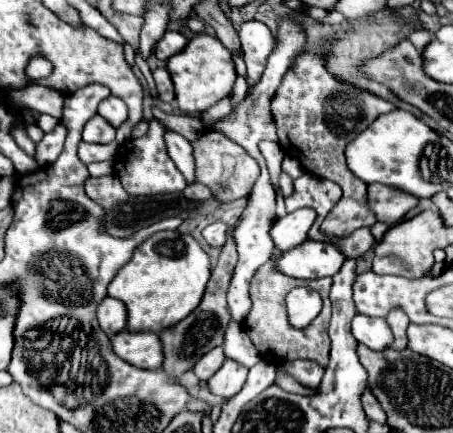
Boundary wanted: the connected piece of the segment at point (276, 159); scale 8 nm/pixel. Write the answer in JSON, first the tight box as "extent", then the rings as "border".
{"extent":[259,141,285,191],"border":[[[261,141],[259,143],[259,149],[266,160],[271,182],[278,191],[281,191],[279,187],[279,175],[281,172],[281,164],[285,157],[283,149],[281,149],[278,142],[270,141]]]}

